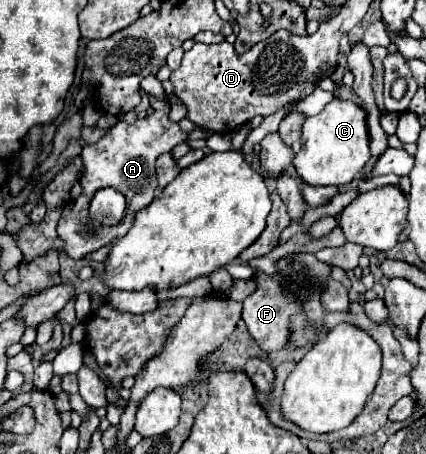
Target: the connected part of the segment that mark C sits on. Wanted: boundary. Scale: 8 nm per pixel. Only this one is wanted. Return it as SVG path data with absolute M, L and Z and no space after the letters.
M334 98L326 108L306 118L302 126L302 150L294 156L294 176L312 186L338 186L354 180L372 158L370 132L364 108L352 100Z

